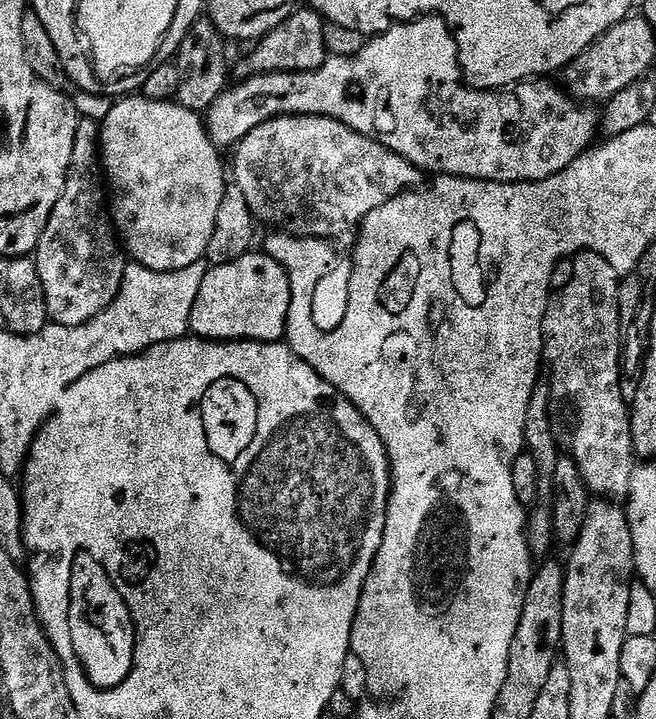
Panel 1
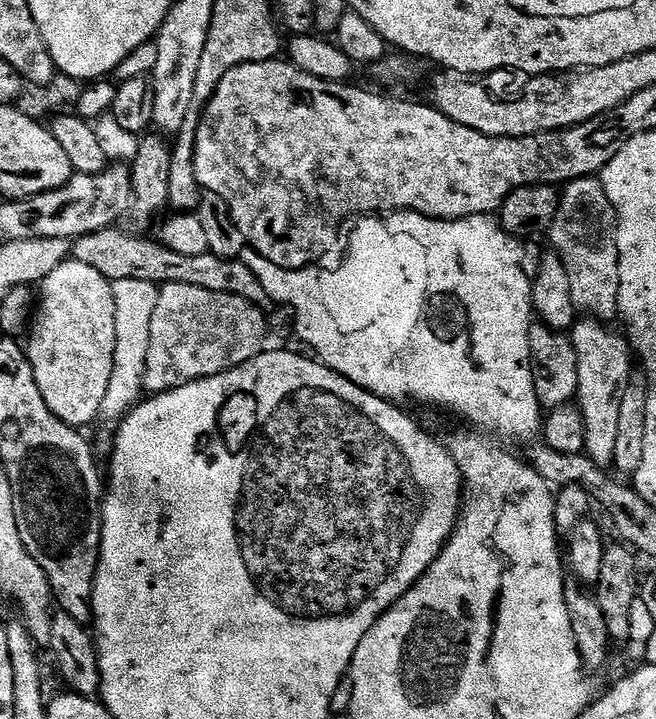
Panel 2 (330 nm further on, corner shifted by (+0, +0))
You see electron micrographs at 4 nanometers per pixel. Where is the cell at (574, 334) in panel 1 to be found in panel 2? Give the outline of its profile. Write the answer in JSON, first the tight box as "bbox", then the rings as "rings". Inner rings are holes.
{"bbox":[546,178,618,322],"rings":[[[589,178],[586,180],[571,180],[570,183],[563,185],[560,192],[560,205],[558,214],[554,218],[551,228],[546,233],[547,239],[552,239],[551,251],[560,257],[562,266],[566,268],[566,278],[570,278],[570,298],[574,300],[574,306],[577,313],[583,314],[588,318],[595,318],[601,322],[611,321],[611,316],[615,317],[618,312],[618,250],[616,249],[616,212],[612,209],[612,203],[606,198],[604,188],[601,186],[599,179]]]}

